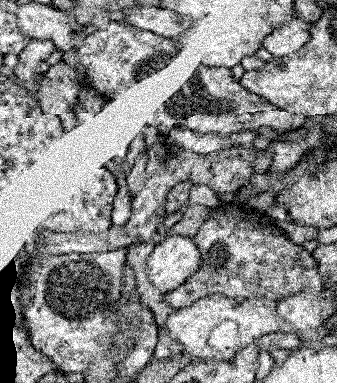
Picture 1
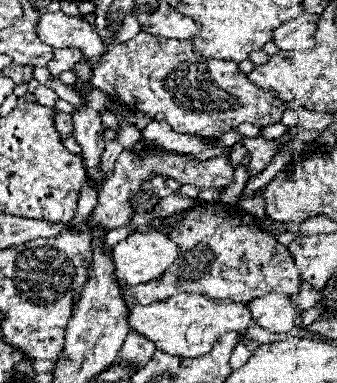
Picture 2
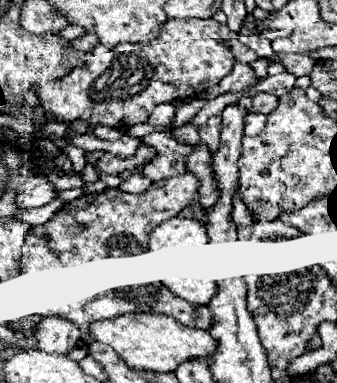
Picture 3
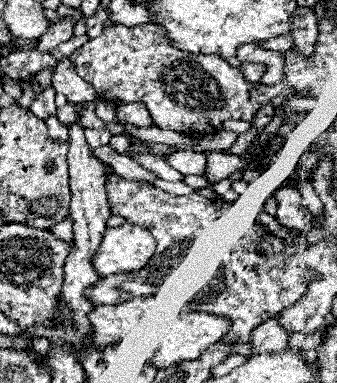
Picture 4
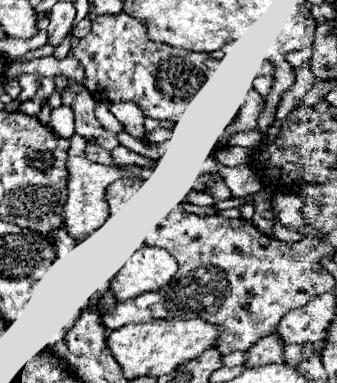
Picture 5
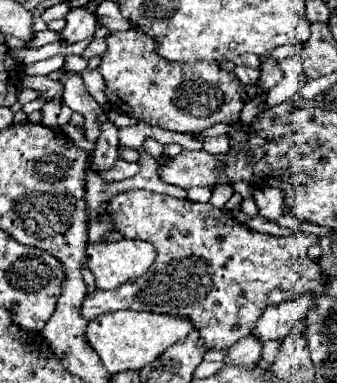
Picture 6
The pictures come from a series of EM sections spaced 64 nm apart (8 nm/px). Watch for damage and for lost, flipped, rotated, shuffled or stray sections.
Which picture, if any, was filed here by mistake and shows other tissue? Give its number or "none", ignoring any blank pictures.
none

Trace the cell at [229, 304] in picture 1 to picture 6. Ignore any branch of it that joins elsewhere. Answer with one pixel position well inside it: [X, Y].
[126, 340]

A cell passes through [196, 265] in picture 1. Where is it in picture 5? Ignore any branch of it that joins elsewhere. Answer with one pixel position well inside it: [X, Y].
[151, 269]

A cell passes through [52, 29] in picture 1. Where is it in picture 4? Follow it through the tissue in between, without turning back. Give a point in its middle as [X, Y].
[25, 16]

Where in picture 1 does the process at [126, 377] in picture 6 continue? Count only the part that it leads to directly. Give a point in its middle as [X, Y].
[167, 346]

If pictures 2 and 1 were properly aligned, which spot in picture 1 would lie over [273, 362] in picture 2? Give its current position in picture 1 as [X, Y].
[295, 368]

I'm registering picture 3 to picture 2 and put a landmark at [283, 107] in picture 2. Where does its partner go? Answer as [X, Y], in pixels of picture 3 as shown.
[40, 106]

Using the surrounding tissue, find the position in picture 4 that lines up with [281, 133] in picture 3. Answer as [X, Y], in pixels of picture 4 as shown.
[34, 144]

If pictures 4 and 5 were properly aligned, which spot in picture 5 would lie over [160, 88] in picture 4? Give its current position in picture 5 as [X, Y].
[151, 82]

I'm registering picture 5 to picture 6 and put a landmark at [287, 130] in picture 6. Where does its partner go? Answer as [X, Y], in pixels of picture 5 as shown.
[297, 138]

